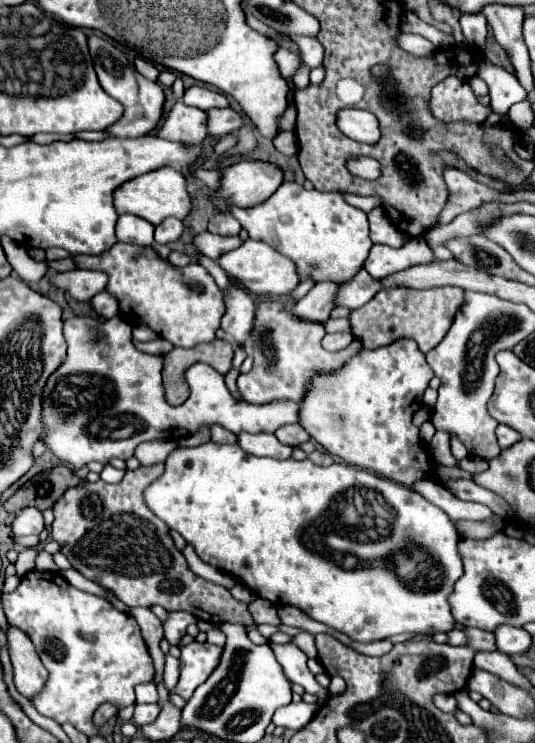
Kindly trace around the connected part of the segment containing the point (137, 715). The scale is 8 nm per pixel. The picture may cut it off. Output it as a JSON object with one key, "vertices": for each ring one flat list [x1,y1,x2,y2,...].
{"vertices":[[136,704,132,720,134,720,136,726,144,726,144,724,154,722,158,714,160,714,160,706,158,704]]}

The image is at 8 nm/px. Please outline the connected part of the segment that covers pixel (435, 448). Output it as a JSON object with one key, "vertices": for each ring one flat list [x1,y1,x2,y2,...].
{"vertices":[[442,430,436,432,434,438,430,440,428,448,430,448,430,456,432,456,436,462,440,462,440,464,444,464,444,466,456,466,456,460,454,460,454,456,450,454,450,436,448,436,446,432,442,432]]}

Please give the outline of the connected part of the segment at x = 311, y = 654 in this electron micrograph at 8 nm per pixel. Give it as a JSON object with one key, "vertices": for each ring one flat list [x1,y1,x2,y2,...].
{"vertices":[[300,632,298,636,294,636,292,640,302,652,306,652,308,658,316,658,318,656,318,650,316,650,316,644,314,644,314,636,310,632]]}

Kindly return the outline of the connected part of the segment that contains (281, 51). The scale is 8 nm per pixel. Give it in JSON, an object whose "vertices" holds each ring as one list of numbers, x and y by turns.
{"vertices":[[282,46,276,50,274,60,276,60,278,70,280,70,280,74,282,74,284,78,294,76,294,72,296,72,296,70,298,70,298,66,300,66,300,58,298,58,294,52,290,52,290,50,282,48]]}

